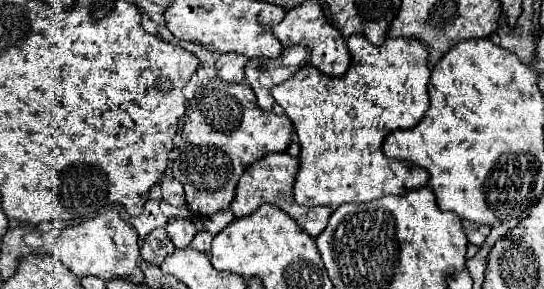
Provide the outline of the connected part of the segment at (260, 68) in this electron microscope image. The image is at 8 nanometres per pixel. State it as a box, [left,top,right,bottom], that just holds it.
[246,58,292,110]

